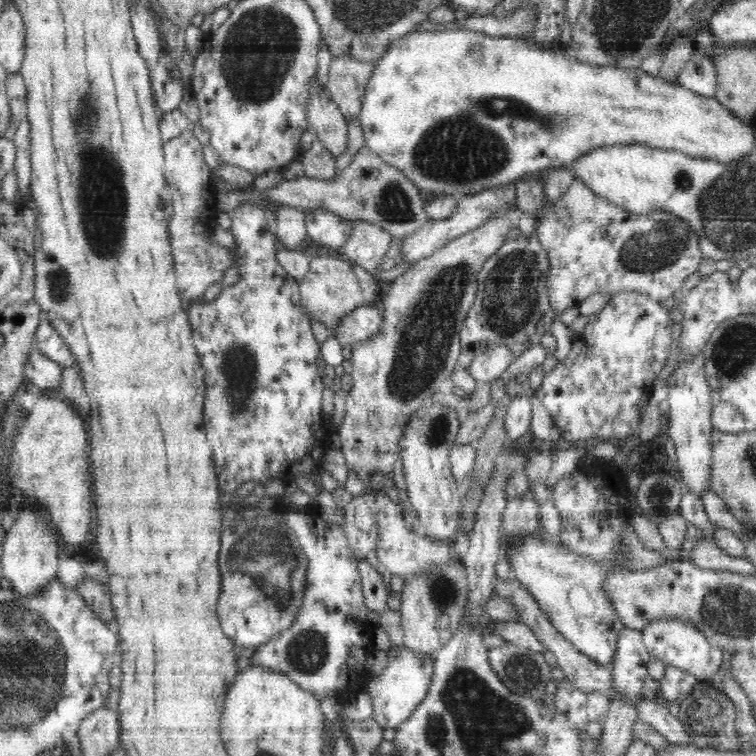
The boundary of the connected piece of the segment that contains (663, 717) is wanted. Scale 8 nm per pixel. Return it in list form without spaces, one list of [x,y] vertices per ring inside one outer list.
[[[638,698],[634,703],[638,707],[638,720],[664,735],[664,739],[670,744],[692,745],[692,737],[684,729],[679,717],[669,713],[667,702],[661,702],[659,698],[653,700]]]

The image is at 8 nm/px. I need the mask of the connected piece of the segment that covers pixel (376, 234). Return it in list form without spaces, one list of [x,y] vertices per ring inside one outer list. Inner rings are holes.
[[[359,219],[348,221],[352,223],[352,234],[337,254],[376,277],[380,272],[380,264],[392,244],[393,236],[377,224]]]

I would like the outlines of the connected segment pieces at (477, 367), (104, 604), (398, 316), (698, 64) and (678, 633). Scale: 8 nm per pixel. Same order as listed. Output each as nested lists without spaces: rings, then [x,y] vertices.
[[[491,345],[483,352],[478,352],[466,369],[478,385],[483,385],[498,379],[515,358],[507,346]]]
[[[84,577],[76,591],[102,621],[110,623],[111,620],[116,618],[112,607],[111,594],[109,593],[109,585],[100,584],[91,577]]]
[[[513,201],[511,205],[504,207],[504,212],[494,214],[492,219],[482,226],[454,238],[430,256],[421,258],[406,273],[394,279],[388,294],[381,294],[383,321],[380,330],[373,337],[348,346],[352,352],[350,375],[353,377],[353,386],[346,394],[345,416],[338,435],[347,467],[364,480],[366,493],[373,497],[382,490],[372,488],[371,476],[381,472],[394,480],[393,468],[399,457],[399,438],[405,424],[418,409],[428,407],[426,404],[435,392],[439,392],[440,384],[450,378],[454,364],[459,362],[459,330],[478,288],[478,272],[482,270],[485,260],[490,258],[491,254],[496,254],[499,246],[502,246],[510,227],[516,226],[516,222],[508,215],[508,212],[514,209],[516,203]]]
[[[693,55],[680,72],[676,84],[705,97],[714,97],[717,87],[717,66],[711,56]]]
[[[662,619],[648,624],[642,630],[642,642],[651,657],[656,657],[666,663],[686,672],[690,671],[698,681],[712,682],[716,671],[722,662],[721,649],[710,644],[709,639],[698,628],[693,628],[690,623],[677,619]]]

